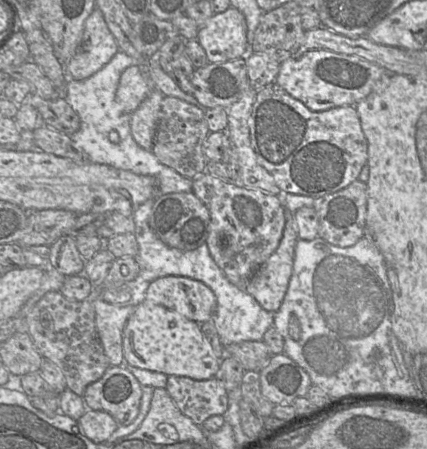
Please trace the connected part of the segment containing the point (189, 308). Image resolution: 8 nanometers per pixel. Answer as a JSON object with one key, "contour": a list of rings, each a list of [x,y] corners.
{"contour":[[[164,276],[151,281],[145,299],[199,324],[212,319],[216,308],[214,292],[203,282],[184,276]]]}

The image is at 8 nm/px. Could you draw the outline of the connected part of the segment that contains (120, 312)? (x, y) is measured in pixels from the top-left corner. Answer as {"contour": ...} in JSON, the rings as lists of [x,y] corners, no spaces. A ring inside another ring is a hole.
{"contour":[[[99,297],[93,300],[93,307],[97,334],[105,355],[112,366],[120,366],[124,361],[123,329],[136,307],[130,303],[113,305]]]}

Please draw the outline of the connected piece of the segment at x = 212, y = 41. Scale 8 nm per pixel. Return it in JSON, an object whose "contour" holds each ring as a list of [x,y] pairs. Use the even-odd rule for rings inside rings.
{"contour":[[[234,7],[210,17],[200,26],[196,40],[204,48],[209,63],[244,58],[250,51],[245,17]]]}

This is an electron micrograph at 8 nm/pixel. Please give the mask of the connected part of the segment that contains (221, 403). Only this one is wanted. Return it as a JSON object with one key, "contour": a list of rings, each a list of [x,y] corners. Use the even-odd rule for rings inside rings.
{"contour":[[[169,375],[165,389],[177,408],[199,426],[211,416],[224,415],[228,408],[227,390],[217,377],[194,380]]]}

